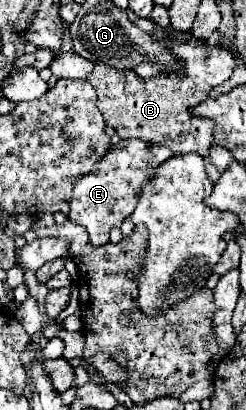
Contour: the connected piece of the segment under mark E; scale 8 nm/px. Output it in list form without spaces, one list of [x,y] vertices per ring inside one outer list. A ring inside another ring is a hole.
[[[141,139],[119,141],[95,165],[95,171],[89,171],[83,179],[75,183],[71,195],[71,211],[67,219],[87,229],[91,245],[95,247],[105,245],[109,241],[111,229],[119,227],[133,213],[141,187],[149,181],[149,173],[153,173],[155,167],[159,167],[163,161],[165,147],[143,143]]]

